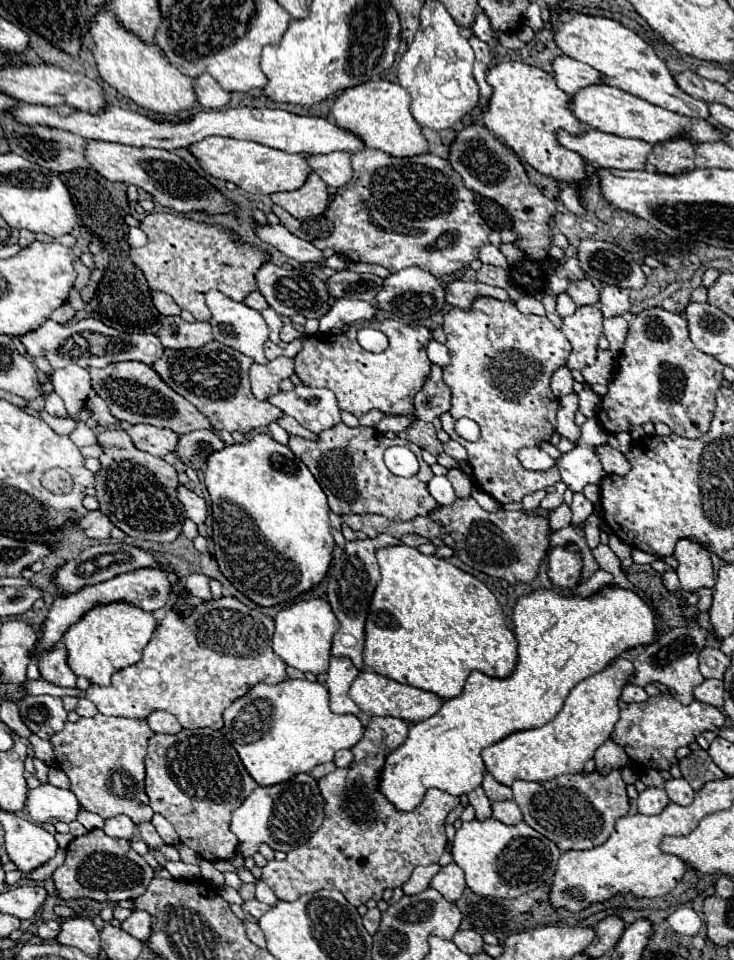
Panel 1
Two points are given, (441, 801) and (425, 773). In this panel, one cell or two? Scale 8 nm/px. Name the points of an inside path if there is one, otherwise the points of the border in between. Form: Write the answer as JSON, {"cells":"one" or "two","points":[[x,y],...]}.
{"cells":"two","points":[[401,810],[411,811],[417,808],[423,801],[429,788],[438,788],[459,797]]}

